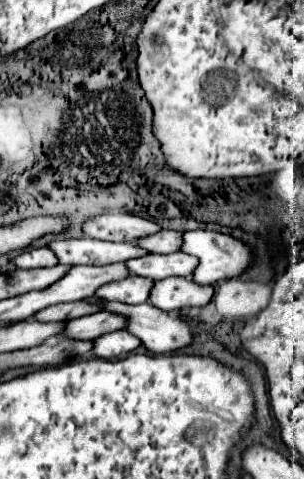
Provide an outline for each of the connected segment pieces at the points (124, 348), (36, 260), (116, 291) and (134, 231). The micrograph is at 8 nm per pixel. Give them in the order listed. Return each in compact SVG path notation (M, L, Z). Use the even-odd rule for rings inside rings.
M121 329L121 331L113 331L113 333L107 333L99 339L95 339L95 349L93 351L101 359L115 359L115 357L131 353L139 345L141 345L141 341L135 335Z
M43 247L43 249L33 249L17 255L13 263L19 269L35 269L35 267L53 267L59 263L59 259L55 259L55 253L51 253L51 249Z
M131 275L121 281L113 281L109 285L103 285L97 289L97 297L105 301L123 301L127 305L139 305L149 301L149 291L151 291L153 281L147 277Z
M105 213L85 221L83 231L85 231L85 237L91 237L91 239L135 243L141 237L159 233L161 225L143 217L137 217L133 213Z

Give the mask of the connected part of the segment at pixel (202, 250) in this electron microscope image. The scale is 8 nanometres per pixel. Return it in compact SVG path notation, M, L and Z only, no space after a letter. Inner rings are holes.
M187 231L183 235L183 251L199 259L199 265L193 271L193 281L199 285L211 285L219 279L239 277L253 263L253 249L247 243L219 231Z

